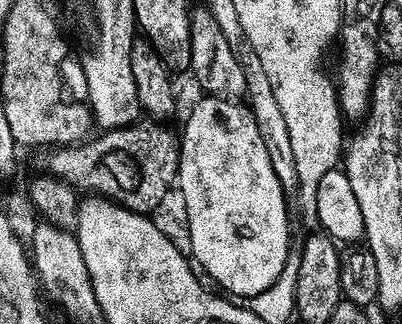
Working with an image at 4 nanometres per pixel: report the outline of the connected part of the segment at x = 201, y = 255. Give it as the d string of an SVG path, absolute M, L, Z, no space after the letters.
M212 95L202 98L185 121L185 133L183 129L180 134L179 186L187 201L187 223L194 248L192 260L198 266L201 264L205 268L204 276L218 281L226 294L234 293L229 295L248 299L267 291L267 287L279 279L291 252L289 217L285 214L287 194L271 167L267 147L263 147L263 137L259 135L259 127L248 104Z

